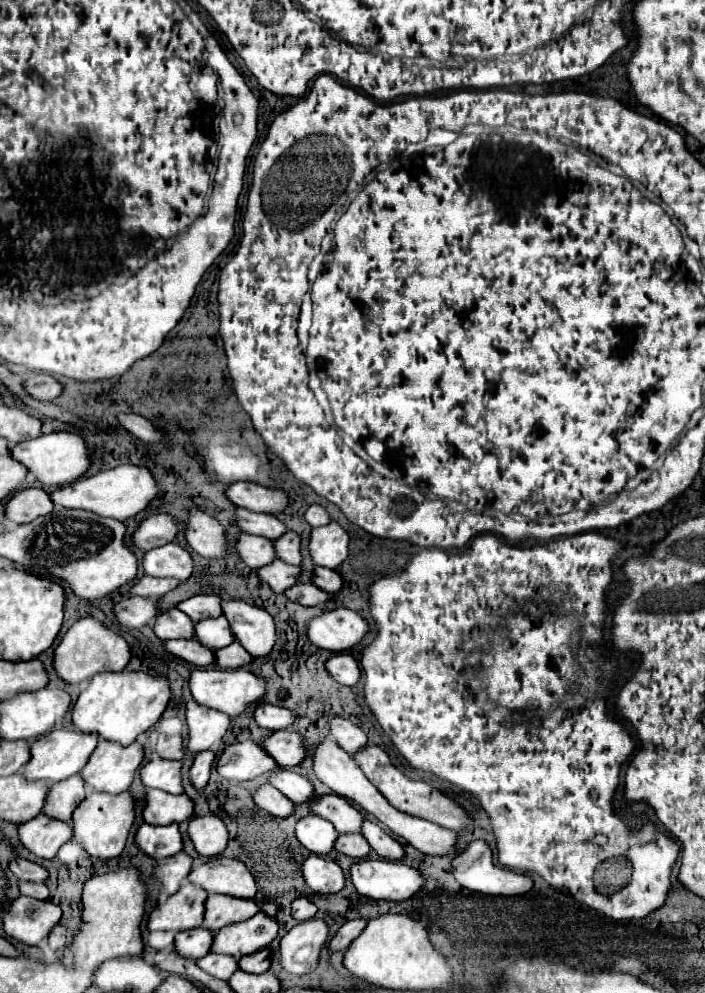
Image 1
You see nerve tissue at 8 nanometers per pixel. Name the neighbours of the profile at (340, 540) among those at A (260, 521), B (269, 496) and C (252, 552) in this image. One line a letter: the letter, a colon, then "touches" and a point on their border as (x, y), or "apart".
A: apart
B: apart
C: apart

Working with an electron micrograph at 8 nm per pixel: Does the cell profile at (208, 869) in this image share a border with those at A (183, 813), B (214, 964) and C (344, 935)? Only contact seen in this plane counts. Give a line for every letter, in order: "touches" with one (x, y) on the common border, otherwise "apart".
A: apart
B: apart
C: apart

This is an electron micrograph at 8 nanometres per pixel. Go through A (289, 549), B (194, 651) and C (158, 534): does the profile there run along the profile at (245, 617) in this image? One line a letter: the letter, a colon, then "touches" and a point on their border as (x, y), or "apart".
A: apart
B: apart
C: apart

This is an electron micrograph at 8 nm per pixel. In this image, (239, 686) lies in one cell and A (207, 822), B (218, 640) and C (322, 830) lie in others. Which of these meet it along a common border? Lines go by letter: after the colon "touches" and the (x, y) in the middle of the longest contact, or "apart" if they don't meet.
A: apart
B: apart
C: apart

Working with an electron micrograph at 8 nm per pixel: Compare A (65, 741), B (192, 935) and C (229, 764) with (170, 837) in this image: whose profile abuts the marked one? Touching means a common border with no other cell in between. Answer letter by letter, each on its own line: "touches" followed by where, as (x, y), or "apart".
A: apart
B: apart
C: apart

